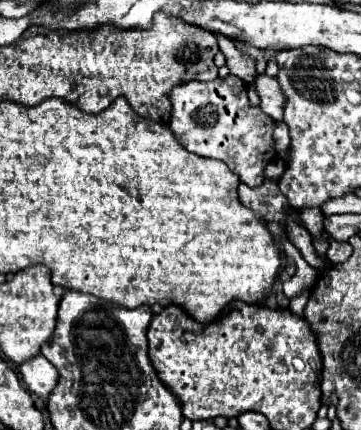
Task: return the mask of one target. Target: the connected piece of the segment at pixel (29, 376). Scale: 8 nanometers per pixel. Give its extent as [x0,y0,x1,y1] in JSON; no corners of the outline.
[20,356,58,400]

